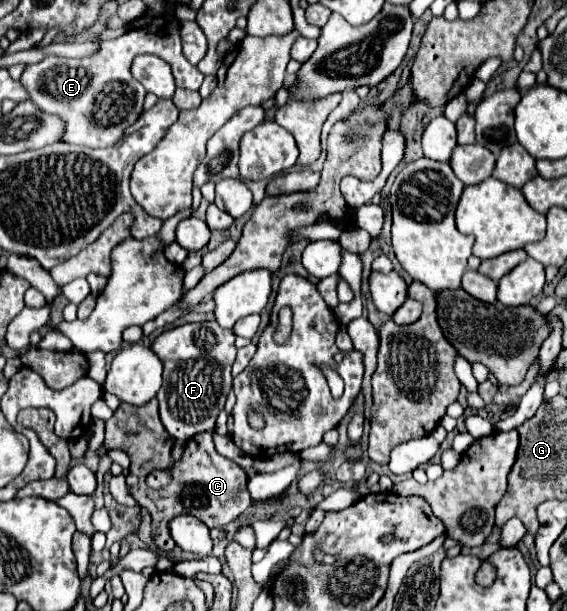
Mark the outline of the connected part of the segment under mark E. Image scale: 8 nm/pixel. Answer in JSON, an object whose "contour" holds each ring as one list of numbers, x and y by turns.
{"contour":[[158,16,147,28,129,30,127,34,103,42,93,58,59,58,45,56,37,64,27,64,21,82,29,100,43,112,63,120,65,132,61,142,81,144,89,148,107,148,117,144,125,130,141,116,145,88,131,76,129,68,137,54,157,54,171,66,177,87,199,90,203,74,181,52,179,20,173,16]]}

